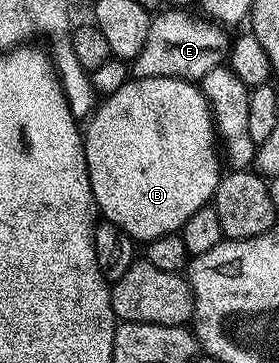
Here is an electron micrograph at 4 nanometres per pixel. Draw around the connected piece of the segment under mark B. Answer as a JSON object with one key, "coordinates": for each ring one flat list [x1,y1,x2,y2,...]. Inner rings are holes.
{"coordinates":[[139,77,131,79,126,85,119,87,119,91,115,91,111,96,104,98,96,106,95,112,88,118,87,124,89,124,89,130,87,128,84,130,83,140,96,212,104,220,115,223,115,227,123,227,123,231,127,231,127,235,132,237,134,242,148,243,168,233,178,232,183,227,183,223,187,223,187,219,191,219,191,215,195,215,195,211,199,211,199,207,212,202,213,193,217,190,217,184,221,182,223,176,223,165,219,160,219,141,215,136,213,115,209,112,207,99,201,94,200,88,194,82,180,81,174,77,164,77,163,79]]}

